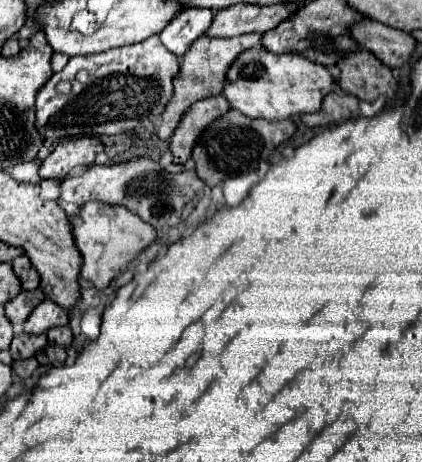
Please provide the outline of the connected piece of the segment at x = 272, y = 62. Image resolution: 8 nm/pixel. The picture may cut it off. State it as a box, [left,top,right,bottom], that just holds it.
[223,48,335,120]

